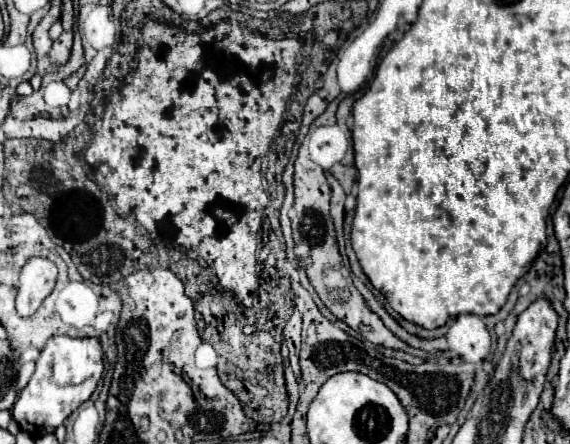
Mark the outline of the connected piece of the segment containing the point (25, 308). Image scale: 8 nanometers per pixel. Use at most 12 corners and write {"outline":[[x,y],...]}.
{"outline":[[29,258],[21,270],[17,312],[31,316],[51,294],[57,266]]}

